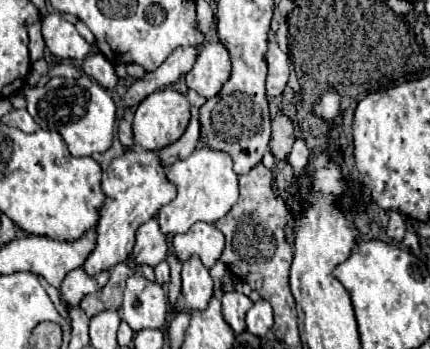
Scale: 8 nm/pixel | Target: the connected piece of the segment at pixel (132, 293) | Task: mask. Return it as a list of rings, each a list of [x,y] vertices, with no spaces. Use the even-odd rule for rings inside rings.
[[[133,274],[127,278],[119,314],[135,332],[143,328],[161,328],[167,318],[167,296],[163,286]]]

